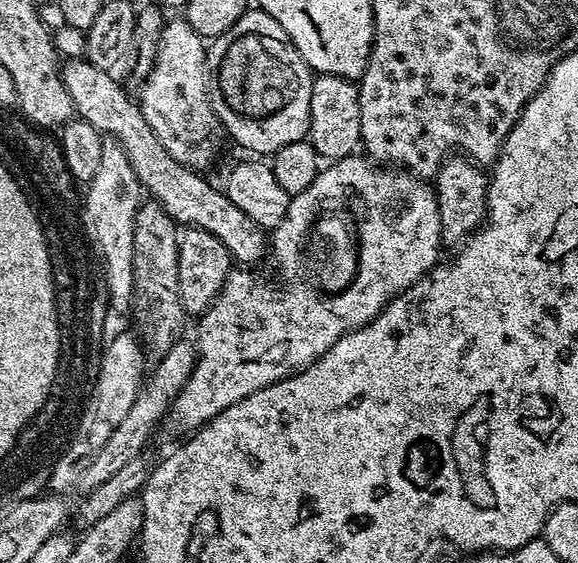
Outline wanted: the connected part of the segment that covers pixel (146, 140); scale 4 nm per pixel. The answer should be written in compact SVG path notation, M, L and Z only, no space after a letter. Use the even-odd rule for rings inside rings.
M85 58L67 59L61 65L62 85L72 98L77 119L88 122L103 137L115 140L128 156L139 185L151 192L160 207L182 226L216 234L239 265L254 266L268 252L267 233L244 210L239 210L221 187L213 188L193 168L186 168L164 150L160 138L148 126L141 107L132 101L105 68L92 66ZM131 100L131 102L130 102Z

